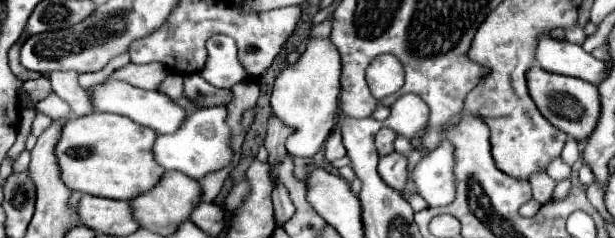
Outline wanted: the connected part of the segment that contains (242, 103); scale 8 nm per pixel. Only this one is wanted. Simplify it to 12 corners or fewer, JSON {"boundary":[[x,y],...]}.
{"boundary":[[255,81],[233,85],[233,101],[227,105],[227,123],[233,149],[241,153],[245,133],[241,113],[255,107],[259,85]]}

